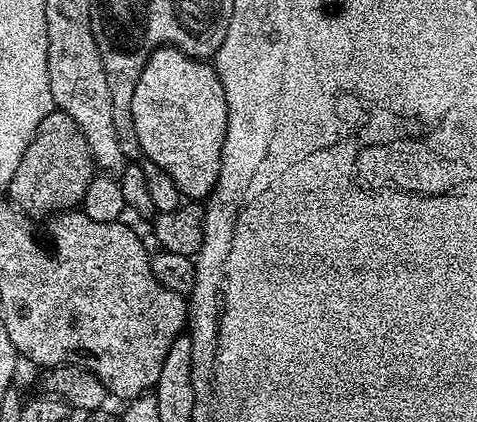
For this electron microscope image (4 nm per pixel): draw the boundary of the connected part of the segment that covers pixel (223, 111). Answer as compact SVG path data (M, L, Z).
M162 46L152 53L147 66L138 76L138 84L132 97L134 132L138 132L141 155L147 161L158 164L162 172L174 180L181 195L188 200L204 200L216 186L222 164L222 144L226 136L228 109L226 92L222 92L222 80L216 74L215 65L190 58L174 46Z

